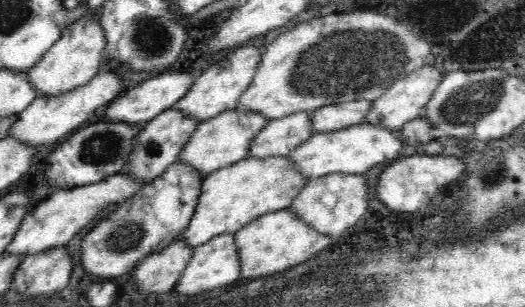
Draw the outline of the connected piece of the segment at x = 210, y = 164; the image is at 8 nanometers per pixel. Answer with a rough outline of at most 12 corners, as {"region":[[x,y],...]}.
{"region":[[246,109],[199,123],[178,161],[206,178],[248,157],[267,126]]}

